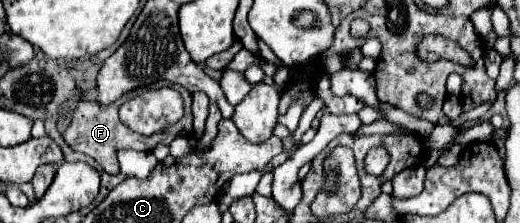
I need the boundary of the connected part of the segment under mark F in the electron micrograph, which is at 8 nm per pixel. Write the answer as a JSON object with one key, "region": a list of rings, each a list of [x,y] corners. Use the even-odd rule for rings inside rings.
{"region":[[[178,86],[178,90],[180,90],[180,94],[182,94],[182,98],[184,98],[186,114],[184,114],[184,118],[180,120],[180,124],[174,124],[174,126],[168,128],[168,130],[156,132],[156,134],[152,134],[152,136],[140,136],[140,134],[132,132],[130,128],[122,126],[122,122],[120,122],[120,118],[118,118],[118,108],[120,108],[120,102],[122,102],[122,100],[128,100],[128,94],[122,96],[118,102],[114,102],[114,104],[110,104],[110,106],[102,106],[102,104],[98,104],[98,102],[94,102],[94,100],[82,98],[82,100],[78,102],[76,110],[74,110],[72,124],[70,124],[68,130],[64,132],[64,140],[66,140],[66,144],[68,144],[72,150],[82,152],[82,154],[94,158],[94,160],[104,168],[104,172],[108,172],[108,174],[118,174],[118,170],[120,170],[120,168],[118,168],[118,158],[116,158],[118,150],[124,150],[124,148],[126,148],[126,150],[144,150],[144,152],[150,152],[156,144],[170,144],[170,142],[172,142],[176,136],[180,136],[180,134],[182,134],[182,136],[190,136],[190,132],[192,132],[192,112],[190,112],[192,94],[190,94],[186,88],[182,88],[182,86]]]}

